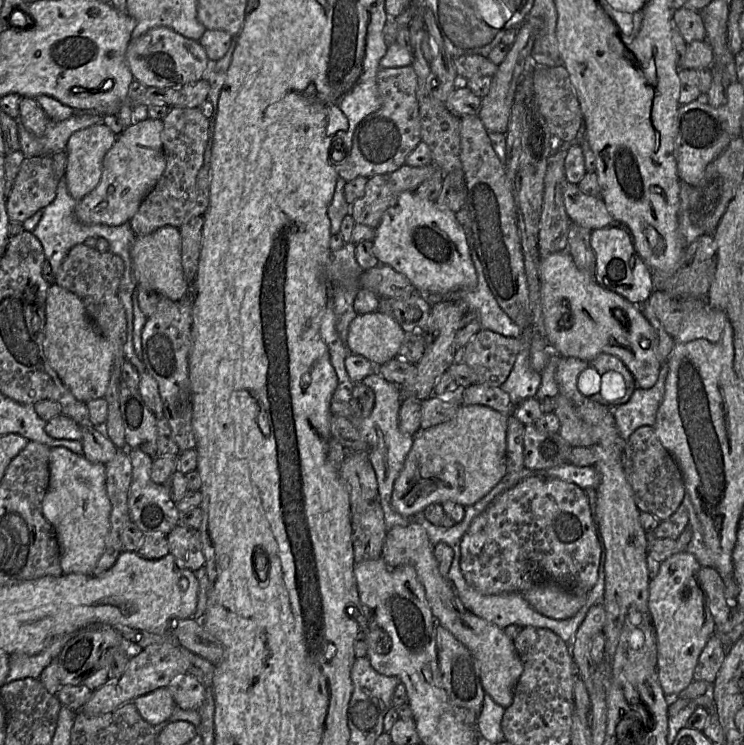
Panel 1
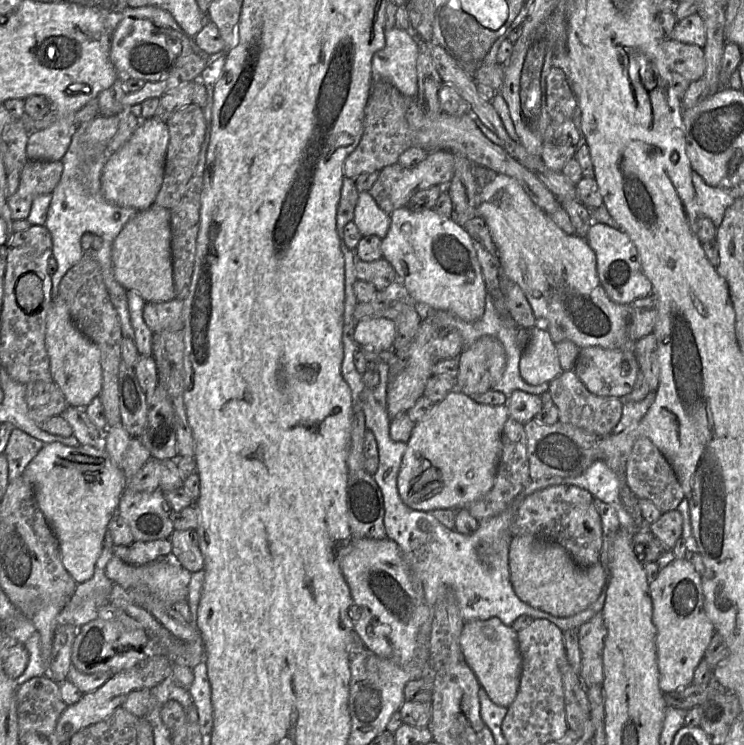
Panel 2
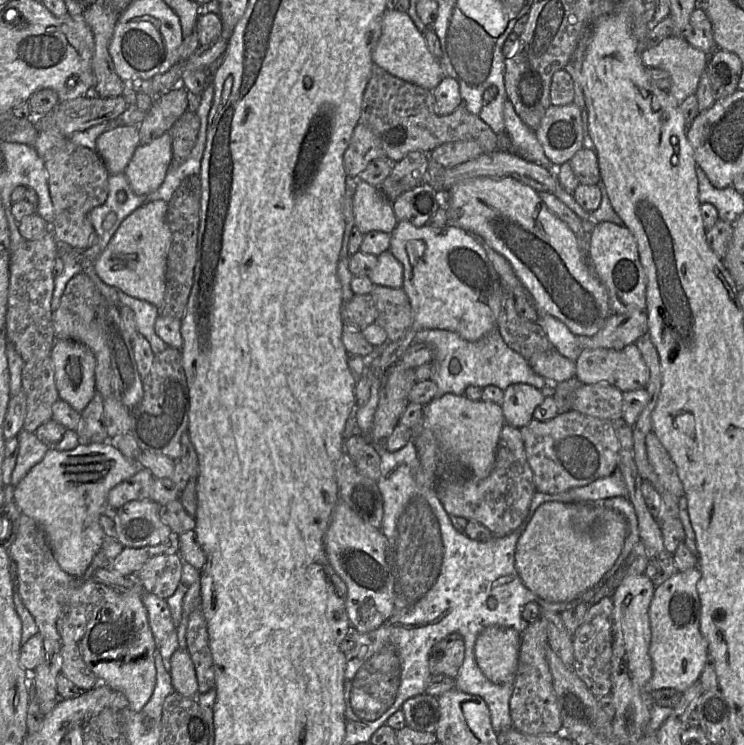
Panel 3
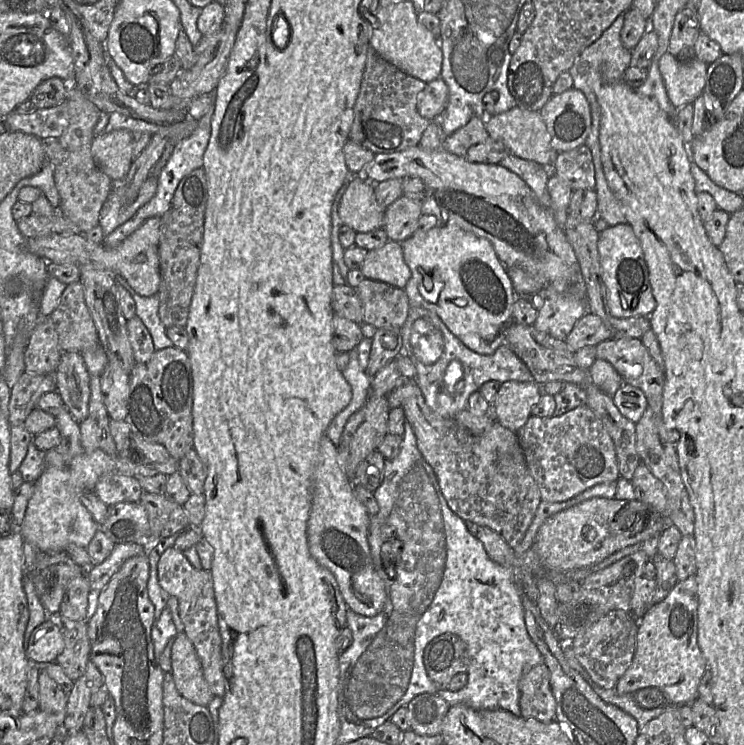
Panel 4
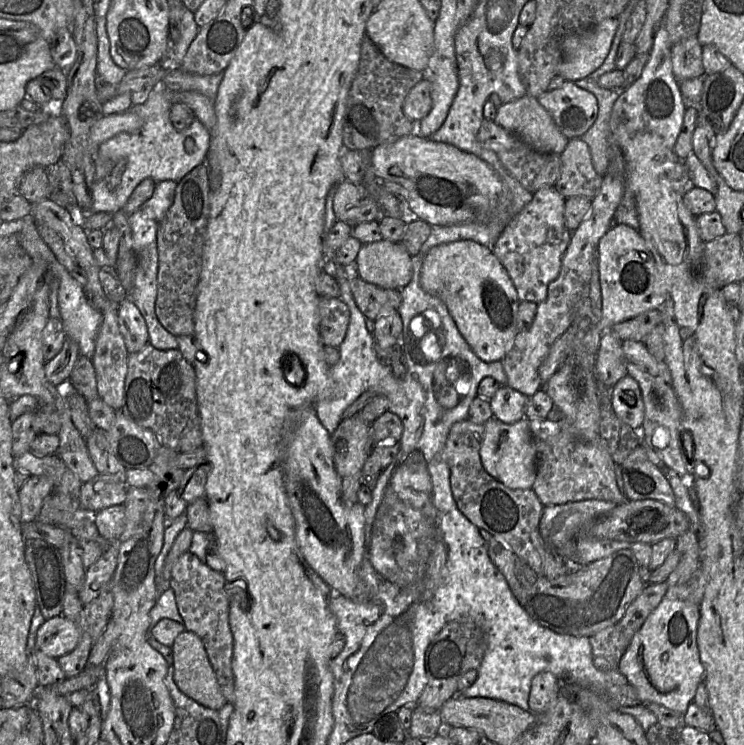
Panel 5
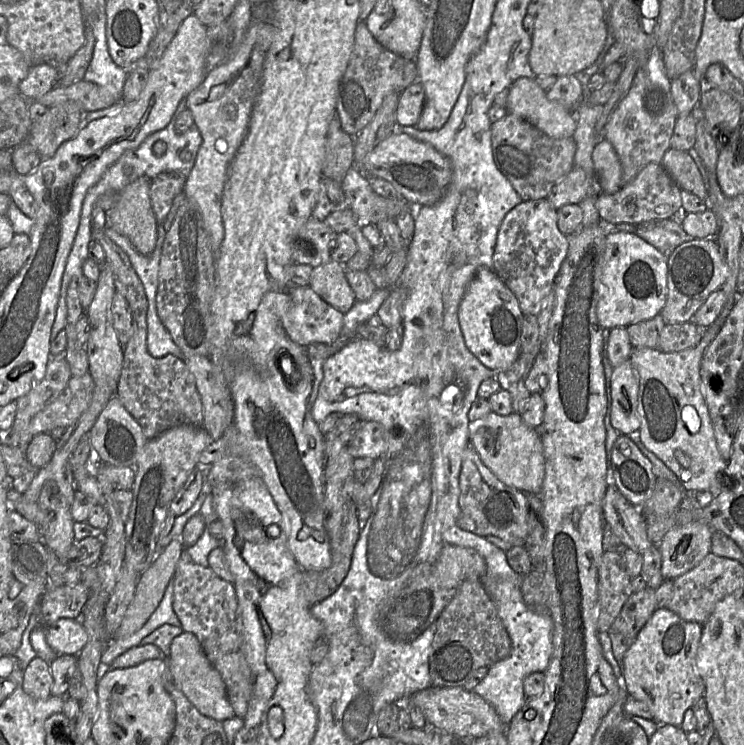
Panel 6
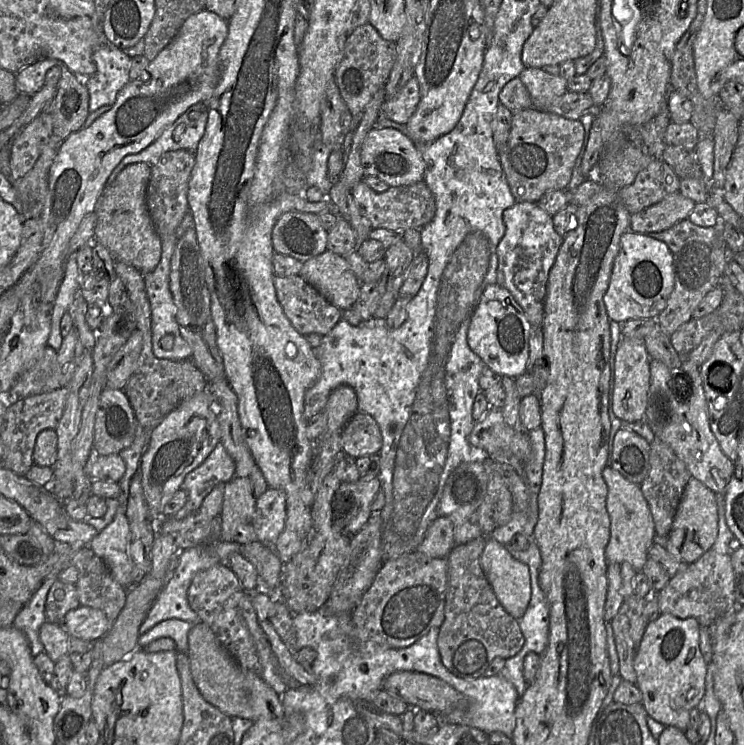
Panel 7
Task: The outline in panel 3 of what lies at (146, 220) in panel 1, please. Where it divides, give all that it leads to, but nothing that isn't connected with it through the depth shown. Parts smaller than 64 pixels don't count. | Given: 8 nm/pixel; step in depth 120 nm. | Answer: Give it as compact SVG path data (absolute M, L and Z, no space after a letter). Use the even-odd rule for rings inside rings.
M186 110L169 130L172 141L172 164L179 165L190 155L200 128L196 112Z

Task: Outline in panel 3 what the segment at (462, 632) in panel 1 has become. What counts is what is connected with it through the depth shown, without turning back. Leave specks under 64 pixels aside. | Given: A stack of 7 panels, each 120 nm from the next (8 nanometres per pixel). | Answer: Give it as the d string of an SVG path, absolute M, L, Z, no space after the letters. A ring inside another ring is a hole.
M489 626L478 635L474 654L485 677L495 684L515 680L520 653L520 634L508 627Z

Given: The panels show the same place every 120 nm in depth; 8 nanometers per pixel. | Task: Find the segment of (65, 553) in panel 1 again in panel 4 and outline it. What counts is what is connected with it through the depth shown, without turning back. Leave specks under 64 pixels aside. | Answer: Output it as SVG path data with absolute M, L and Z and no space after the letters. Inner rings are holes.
M101 449L93 451L84 451L75 456L71 463L65 469L56 467L46 467L40 477L35 481L35 490L30 498L25 517L20 526L20 533L25 542L35 546L41 552L59 553L65 551L69 544L76 544L77 546L86 548L95 533L100 529L100 525L93 519L90 512L85 508L81 502L81 495L84 490L94 490L98 480L108 473L123 474L126 476L154 476L157 474L165 474L167 476L179 470L179 459L170 457L165 462L149 463L149 464L135 464L124 458L119 453L116 456L111 456Z

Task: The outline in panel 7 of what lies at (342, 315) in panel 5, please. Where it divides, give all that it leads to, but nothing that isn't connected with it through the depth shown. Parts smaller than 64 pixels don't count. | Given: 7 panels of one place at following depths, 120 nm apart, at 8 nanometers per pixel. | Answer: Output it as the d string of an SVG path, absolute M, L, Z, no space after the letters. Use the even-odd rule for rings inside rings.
M274 274L277 300L292 326L303 336L327 335L342 319L342 310L328 302L312 285L300 275L278 277Z

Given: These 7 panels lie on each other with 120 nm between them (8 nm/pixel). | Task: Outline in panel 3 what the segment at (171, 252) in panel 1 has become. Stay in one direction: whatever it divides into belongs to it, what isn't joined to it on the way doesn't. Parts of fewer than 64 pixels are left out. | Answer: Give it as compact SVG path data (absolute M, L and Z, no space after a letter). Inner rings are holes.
M163 200L145 202L135 209L123 220L94 263L96 273L106 284L158 308L164 301L166 263L172 242L167 211L168 203Z

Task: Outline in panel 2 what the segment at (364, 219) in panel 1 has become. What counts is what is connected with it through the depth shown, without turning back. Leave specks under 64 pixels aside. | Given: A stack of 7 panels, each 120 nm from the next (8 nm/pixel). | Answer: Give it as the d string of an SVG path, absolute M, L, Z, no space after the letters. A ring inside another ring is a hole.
M448 150L429 152L425 160L413 168L393 164L383 168L371 189L368 191L378 206L388 214L404 207L409 199L418 191L432 186L447 186L454 175L455 158Z

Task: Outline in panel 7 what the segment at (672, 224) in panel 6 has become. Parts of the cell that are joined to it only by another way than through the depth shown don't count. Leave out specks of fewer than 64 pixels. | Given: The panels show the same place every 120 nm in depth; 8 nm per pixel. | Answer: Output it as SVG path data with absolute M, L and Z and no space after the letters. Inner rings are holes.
M689 219L678 222L665 231L644 234L664 242L673 254L678 253L686 245L693 242L701 242L712 247L720 239L714 227L700 227Z

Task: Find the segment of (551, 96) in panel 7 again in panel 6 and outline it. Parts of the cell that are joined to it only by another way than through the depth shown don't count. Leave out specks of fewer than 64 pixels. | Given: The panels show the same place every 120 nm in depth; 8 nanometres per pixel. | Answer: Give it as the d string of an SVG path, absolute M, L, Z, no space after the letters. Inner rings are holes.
M520 77L509 88L507 97L507 113L515 114L531 123L545 134L554 138L572 137L576 131L576 115L562 104L551 101L535 81L535 78Z

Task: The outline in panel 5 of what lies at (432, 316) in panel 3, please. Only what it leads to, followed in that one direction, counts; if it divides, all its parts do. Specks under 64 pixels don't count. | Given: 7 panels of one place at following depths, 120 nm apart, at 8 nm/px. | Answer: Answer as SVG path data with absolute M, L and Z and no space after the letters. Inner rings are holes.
M458 240L432 247L424 256L420 273L424 291L439 297L467 344L485 362L501 361L514 345L520 300L514 284L493 250L473 241Z

